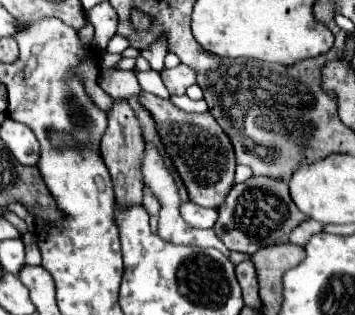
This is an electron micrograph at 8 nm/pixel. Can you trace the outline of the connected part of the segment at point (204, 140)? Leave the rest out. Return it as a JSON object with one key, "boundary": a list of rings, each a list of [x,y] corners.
{"boundary":[[[148,92],[140,94],[140,102],[152,112],[152,116],[158,124],[162,142],[164,142],[168,154],[172,156],[172,162],[176,164],[176,170],[180,172],[180,176],[188,188],[190,200],[200,206],[220,208],[224,204],[230,188],[234,186],[236,160],[234,160],[234,148],[232,148],[230,138],[214,122],[212,114],[210,112],[188,114],[188,112],[176,108],[170,100],[162,100]]]}

